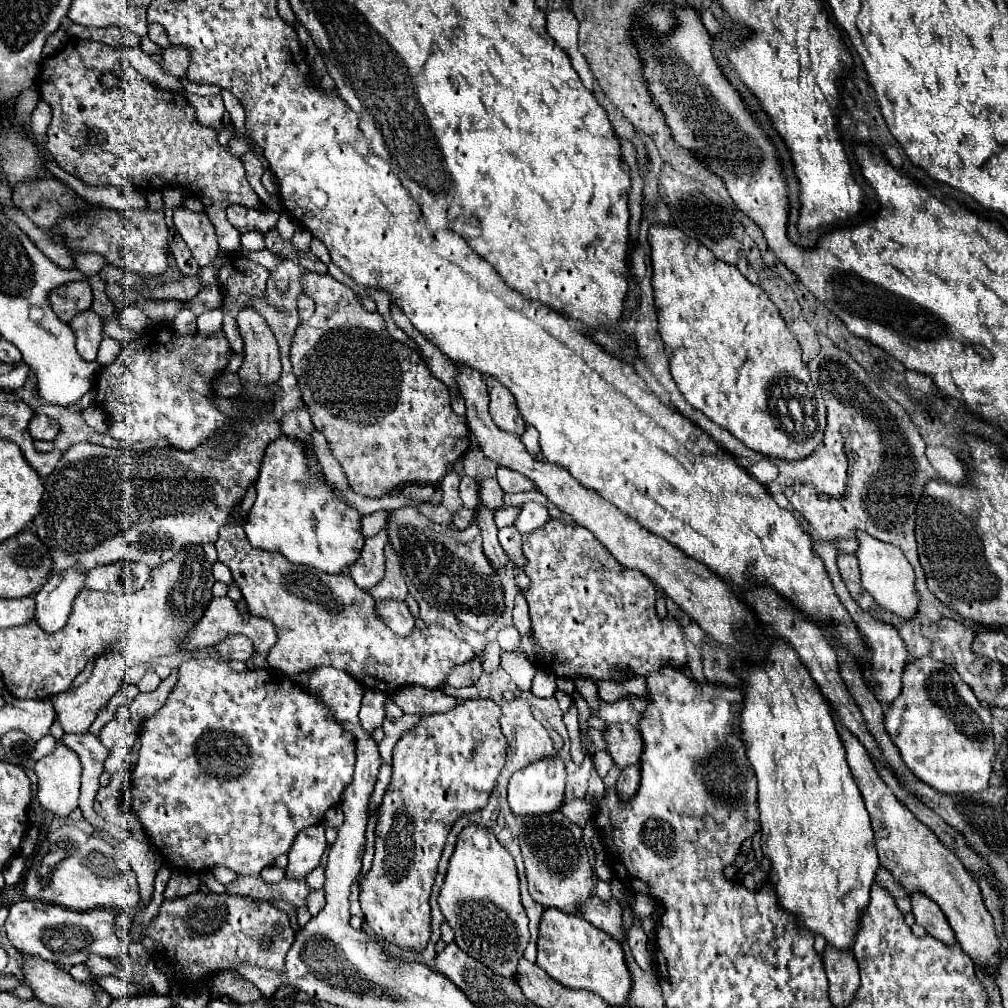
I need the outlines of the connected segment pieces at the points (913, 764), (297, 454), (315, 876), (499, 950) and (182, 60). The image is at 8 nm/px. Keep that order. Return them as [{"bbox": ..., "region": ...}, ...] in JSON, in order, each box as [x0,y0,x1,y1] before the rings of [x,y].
[{"bbox":[884,657,996,793],"region":[[[932,657],[928,659],[910,659],[908,669],[902,679],[902,693],[894,699],[884,713],[884,725],[890,733],[894,745],[900,749],[900,755],[906,767],[924,783],[940,793],[980,793],[988,789],[992,775],[992,761],[996,759],[994,737],[992,737],[992,719],[990,709],[984,707],[970,687],[960,679],[952,667],[940,663]]]},{"bbox":[244,435,364,573],"region":[[[280,435],[278,439],[268,443],[262,469],[260,469],[260,477],[256,481],[256,493],[258,497],[248,513],[248,521],[244,523],[244,533],[252,547],[282,553],[292,563],[310,565],[326,573],[342,573],[348,565],[352,565],[360,557],[360,551],[364,545],[364,535],[358,531],[360,513],[344,505],[342,501],[338,501],[326,483],[322,483],[318,477],[312,477],[308,473],[304,449],[294,439]]]},{"bbox":[306,865,324,889],"region":[[[322,865],[316,867],[316,871],[312,871],[312,873],[306,877],[306,881],[308,881],[308,885],[310,885],[312,889],[322,889],[322,885],[324,885],[324,867],[322,867]]]},{"bbox":[438,825,530,977],"region":[[[470,825],[458,835],[438,905],[456,933],[456,945],[464,953],[504,977],[514,977],[516,963],[530,941],[528,917],[520,901],[520,881],[514,857],[490,831]]]},{"bbox":[160,47,188,79],"region":[[[168,47],[160,51],[160,67],[166,75],[172,75],[176,79],[182,79],[188,69],[188,53],[180,51],[178,47]]]}]

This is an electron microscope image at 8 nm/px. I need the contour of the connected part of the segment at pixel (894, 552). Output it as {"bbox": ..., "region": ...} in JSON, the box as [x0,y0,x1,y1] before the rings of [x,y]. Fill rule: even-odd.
{"bbox":[858,535,918,617],"region":[[[860,535],[860,547],[858,547],[858,561],[860,561],[860,573],[862,573],[862,585],[864,589],[888,611],[894,611],[900,617],[912,617],[918,611],[918,599],[914,595],[914,571],[910,563],[904,559],[902,551],[894,545],[880,543],[878,539],[872,539],[870,535]]]}

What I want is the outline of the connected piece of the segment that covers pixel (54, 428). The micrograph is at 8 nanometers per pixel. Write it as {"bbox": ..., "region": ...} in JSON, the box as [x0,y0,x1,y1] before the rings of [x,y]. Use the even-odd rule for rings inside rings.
{"bbox":[28,415,58,441],"region":[[[34,415],[28,423],[28,431],[32,435],[32,439],[38,441],[54,441],[58,435],[58,423],[54,423],[50,417],[46,415]]]}

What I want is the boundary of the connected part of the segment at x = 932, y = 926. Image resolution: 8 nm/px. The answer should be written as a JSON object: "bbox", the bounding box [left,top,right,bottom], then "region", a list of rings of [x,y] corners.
{"bbox":[910,893,956,945],"region":[[[920,893],[912,895],[910,899],[912,899],[912,913],[916,917],[916,923],[920,927],[924,927],[928,935],[932,935],[934,939],[942,941],[944,945],[956,943],[954,931],[948,925],[948,921],[946,921],[944,913],[940,911],[940,907],[936,907],[936,903],[928,901],[928,897],[924,897]]]}

